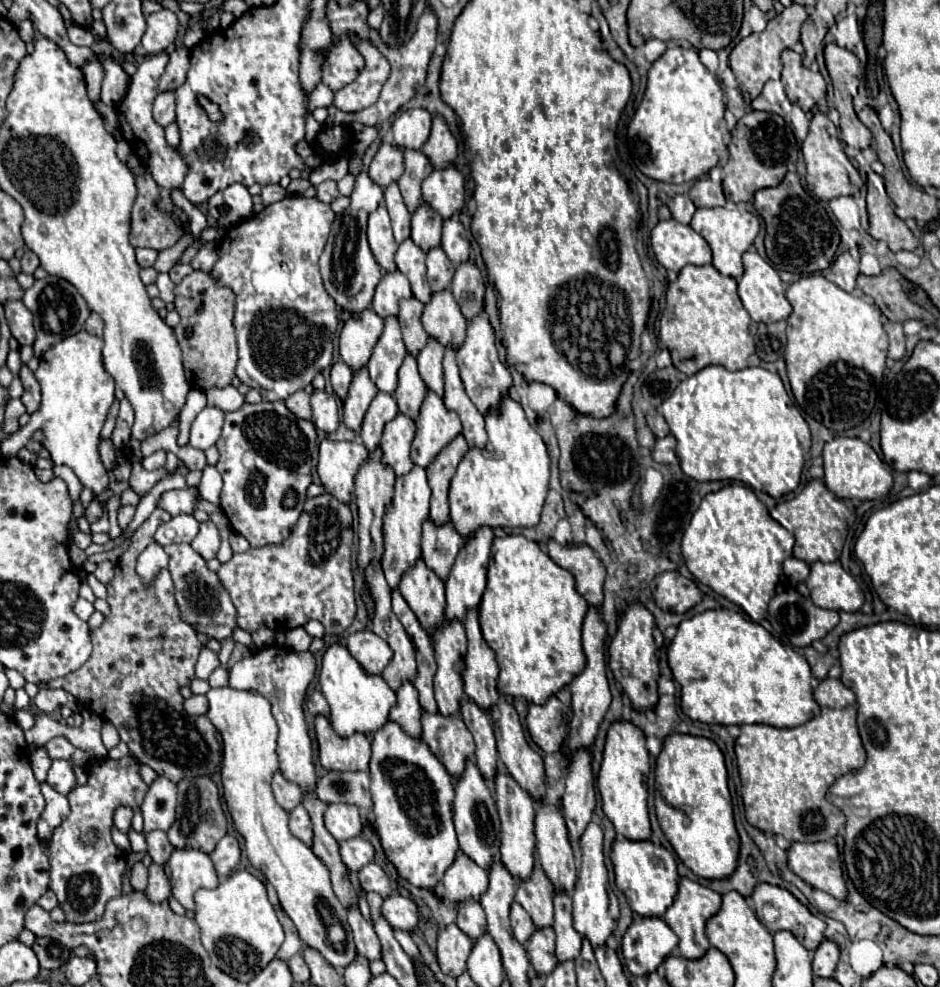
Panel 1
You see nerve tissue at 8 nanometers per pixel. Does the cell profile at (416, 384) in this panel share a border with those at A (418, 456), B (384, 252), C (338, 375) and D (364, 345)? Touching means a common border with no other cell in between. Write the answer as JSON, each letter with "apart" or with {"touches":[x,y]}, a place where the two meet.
{"A":{"touches":[421,404]},"B":"apart","C":"apart","D":"apart"}

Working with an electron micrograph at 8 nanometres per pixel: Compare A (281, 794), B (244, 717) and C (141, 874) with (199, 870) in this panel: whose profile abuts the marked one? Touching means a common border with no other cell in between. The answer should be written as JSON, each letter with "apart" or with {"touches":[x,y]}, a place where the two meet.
{"A":"apart","B":"apart","C":"apart"}

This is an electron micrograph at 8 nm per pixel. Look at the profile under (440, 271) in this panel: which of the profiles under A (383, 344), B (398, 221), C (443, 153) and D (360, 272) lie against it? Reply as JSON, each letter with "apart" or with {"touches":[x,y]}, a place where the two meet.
{"A":"apart","B":"apart","C":"apart","D":"apart"}

